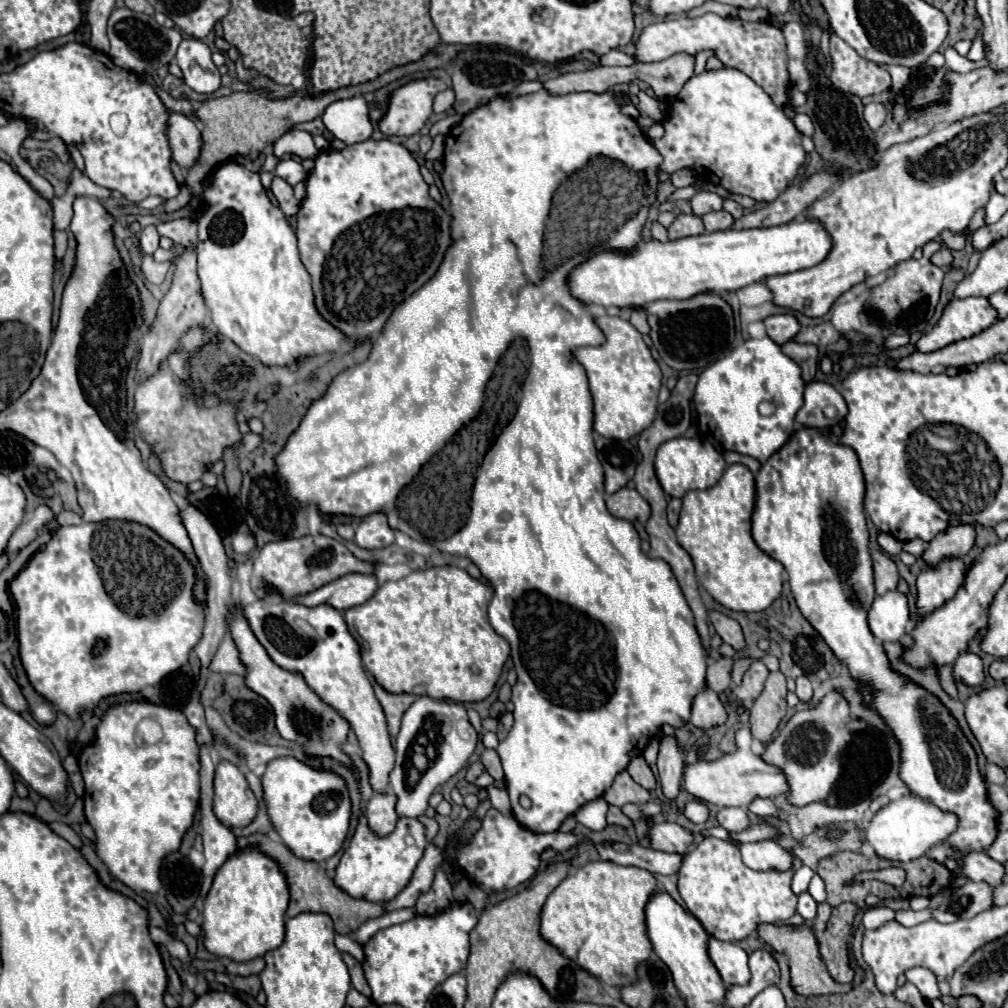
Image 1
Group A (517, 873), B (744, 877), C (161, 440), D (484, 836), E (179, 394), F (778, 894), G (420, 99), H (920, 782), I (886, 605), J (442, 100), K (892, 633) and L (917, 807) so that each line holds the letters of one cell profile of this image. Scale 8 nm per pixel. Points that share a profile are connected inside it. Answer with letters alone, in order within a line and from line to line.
A D
B F
C E
G
H
I K
J
L

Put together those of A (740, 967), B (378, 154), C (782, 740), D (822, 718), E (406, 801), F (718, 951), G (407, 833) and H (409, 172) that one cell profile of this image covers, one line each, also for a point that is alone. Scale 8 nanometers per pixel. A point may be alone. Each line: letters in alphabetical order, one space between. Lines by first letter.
A F
B H
C D
E
G

